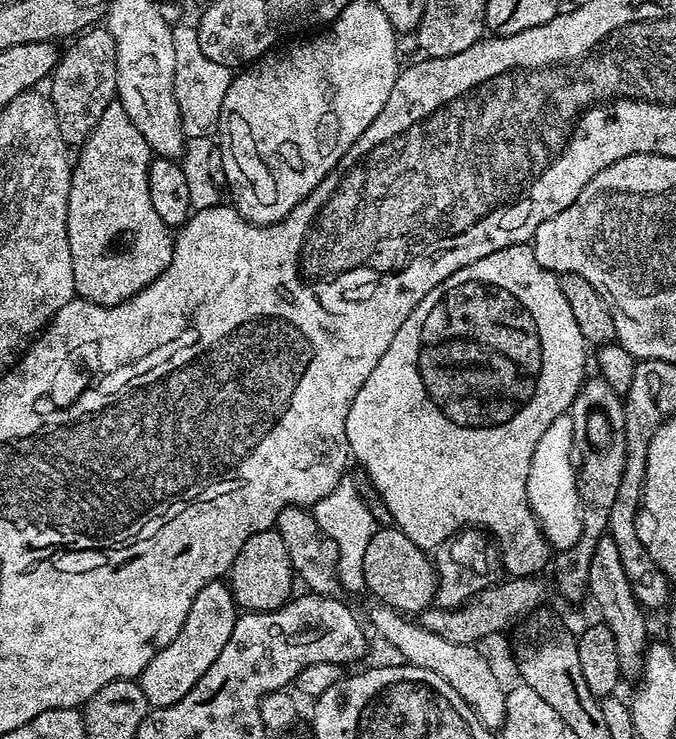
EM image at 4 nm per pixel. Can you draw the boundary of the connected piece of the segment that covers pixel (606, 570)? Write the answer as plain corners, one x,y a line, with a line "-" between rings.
610,536
601,537
593,547
594,552
589,566
588,590
600,605
601,619
611,628
616,640
616,650
619,656
620,671
625,675
637,673
643,663
647,651
648,624
647,613
634,592
634,588
625,572
623,560
620,558
617,544

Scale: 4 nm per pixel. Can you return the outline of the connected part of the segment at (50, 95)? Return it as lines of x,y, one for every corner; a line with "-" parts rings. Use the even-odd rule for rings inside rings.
92,26
79,33
71,41
68,49
63,49
60,61
56,63
50,79
47,81
47,99
50,101
52,118
56,121
56,130
60,139
68,146
79,146
92,132
102,118
102,114
113,103
112,91
118,88
116,66
112,52
112,41
107,29

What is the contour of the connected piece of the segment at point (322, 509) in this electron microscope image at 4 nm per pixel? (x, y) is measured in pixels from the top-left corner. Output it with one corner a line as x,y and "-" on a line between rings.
351,479
341,480
336,489
326,498
322,498
311,509
316,525
336,547
336,579
341,589
348,592
365,591
364,587
364,559
366,546
370,546
370,538
374,531
369,505
356,493

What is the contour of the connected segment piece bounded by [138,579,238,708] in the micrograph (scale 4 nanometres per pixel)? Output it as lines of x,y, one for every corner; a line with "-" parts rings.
223,579
211,580
198,592
178,634
165,648
158,650
154,658
150,658
138,677
142,694
152,708
177,704
190,694
198,678
208,675
210,666
214,666
214,658
222,654
222,646
226,646
230,634
234,634
237,615
238,605
232,598
232,589

